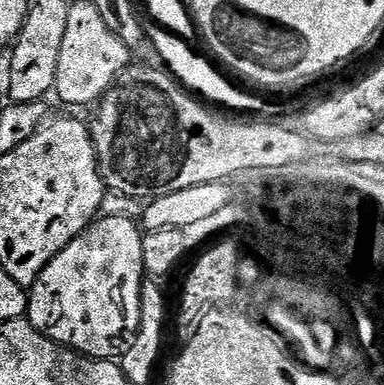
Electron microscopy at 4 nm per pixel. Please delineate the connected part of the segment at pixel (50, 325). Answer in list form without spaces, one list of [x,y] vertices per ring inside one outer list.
[[[109,215],[96,218],[76,239],[69,241],[69,245],[49,261],[49,265],[45,265],[37,281],[29,288],[26,318],[45,337],[89,359],[118,360],[139,336],[145,286],[143,237],[144,232],[134,218]]]

